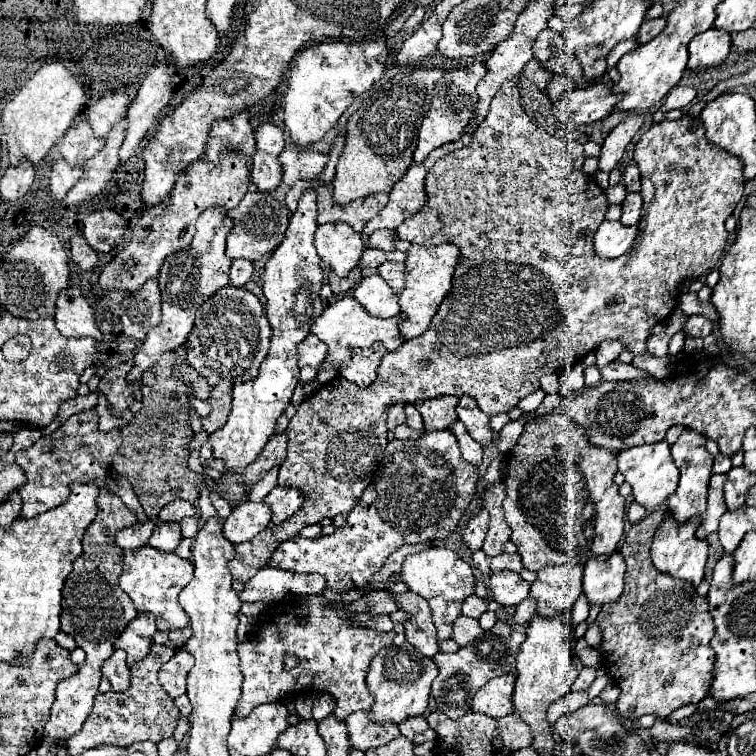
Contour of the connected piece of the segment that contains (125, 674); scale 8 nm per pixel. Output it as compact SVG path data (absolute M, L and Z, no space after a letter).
M115 650L109 660L101 666L103 676L111 682L111 688L115 692L125 692L129 688L129 666L127 666L127 656L121 650Z

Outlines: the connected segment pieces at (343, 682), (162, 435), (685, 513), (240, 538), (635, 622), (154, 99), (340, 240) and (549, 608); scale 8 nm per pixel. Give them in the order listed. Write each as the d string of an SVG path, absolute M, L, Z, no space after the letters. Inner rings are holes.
M325 594L317 596L295 596L289 602L269 606L269 612L261 618L261 628L257 634L245 642L237 642L237 652L241 658L241 672L245 676L243 680L243 694L241 702L235 708L235 716L249 716L249 712L263 704L263 702L285 702L287 698L299 698L309 692L327 692L335 698L335 710L333 716L339 720L345 720L351 712L357 710L369 710L373 704L373 698L365 686L365 674L369 668L369 660L385 646L393 644L395 632L379 632L371 628L363 628L357 624L351 624L359 614L347 612L349 602L331 602L325 598ZM295 656L297 666L287 670L285 658Z
M163 354L161 360L143 374L143 410L121 428L123 444L113 458L113 470L131 482L149 518L159 516L159 510L173 500L189 500L195 504L199 498L197 484L203 482L203 476L191 472L187 466L187 446L193 436L189 430L187 396L193 394L193 390L175 374L175 368L181 364L177 358L181 358L181 354ZM167 390L171 390L171 396L167 396Z
M687 429L687 435L681 435L671 446L671 456L673 456L673 462L677 464L679 472L681 472L681 480L679 480L675 494L667 500L667 510L669 510L671 518L679 524L685 524L689 518L703 514L705 506L707 506L707 484L711 478L713 458L709 456L705 444L706 438L702 434Z
M245 502L231 510L223 524L223 534L229 542L239 544L251 540L271 522L271 508L265 502Z
M647 516L629 530L619 548L627 564L623 594L615 604L603 606L595 620L603 632L601 664L621 690L615 706L619 716L627 720L645 714L665 718L683 704L703 700L709 692L715 662L715 652L709 646L715 624L707 600L695 594L693 584L673 580L651 564L649 546L663 520L665 516Z
M167 64L155 66L147 76L151 80L141 82L139 94L135 96L135 102L129 106L129 112L127 112L129 126L127 126L125 142L119 150L121 162L127 162L135 154L135 150L141 146L145 134L157 122L159 112L167 106L167 102L171 98L171 74L167 70Z
M323 224L315 232L315 248L337 276L347 276L359 264L365 242L349 224Z
M547 566L539 570L529 592L529 598L537 602L537 614L553 618L573 608L581 596L581 578L583 566Z

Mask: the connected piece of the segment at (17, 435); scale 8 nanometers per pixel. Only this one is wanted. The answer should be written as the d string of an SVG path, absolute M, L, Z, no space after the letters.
M21 428L17 432L13 432L13 446L11 452L19 452L23 448L29 448L31 444L35 444L41 438L41 430L37 428Z

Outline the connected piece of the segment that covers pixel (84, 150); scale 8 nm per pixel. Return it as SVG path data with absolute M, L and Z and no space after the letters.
M79 122L77 126L73 126L63 136L63 142L59 146L65 162L69 162L71 166L77 166L77 168L83 168L85 160L89 160L89 156L95 156L97 150L101 150L101 148L103 148L103 140L95 138L95 134L87 122Z

